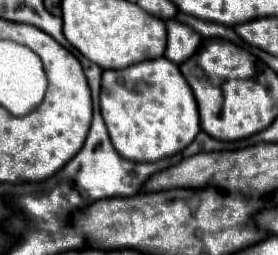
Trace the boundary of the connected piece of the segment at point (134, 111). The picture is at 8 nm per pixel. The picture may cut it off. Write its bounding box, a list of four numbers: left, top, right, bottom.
[100,57,200,161]

